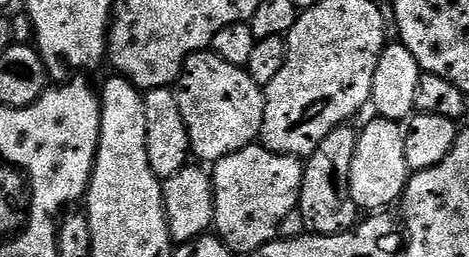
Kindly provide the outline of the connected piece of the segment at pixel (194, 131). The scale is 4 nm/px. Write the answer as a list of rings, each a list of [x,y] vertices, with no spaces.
[[[214,51],[191,54],[174,90],[181,119],[185,119],[189,131],[192,154],[200,157],[200,162],[214,163],[225,155],[233,155],[246,145],[256,144],[263,132],[264,90],[247,74],[246,68],[225,63]]]

